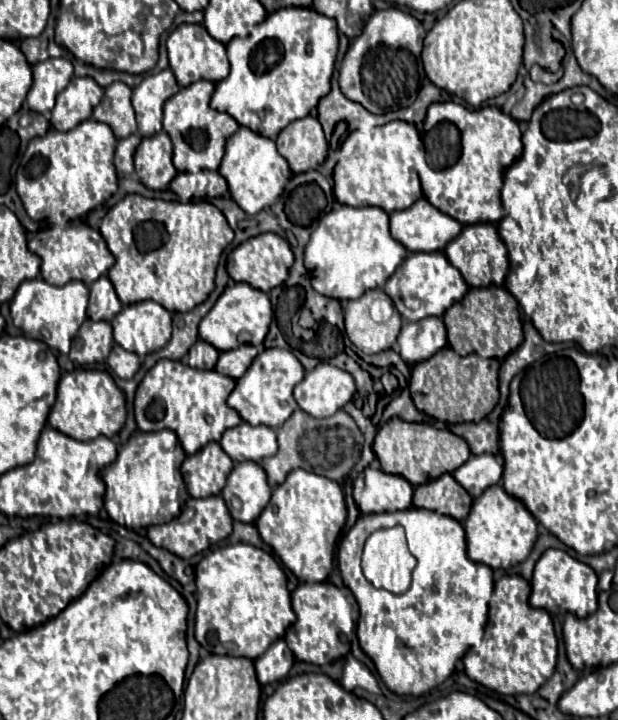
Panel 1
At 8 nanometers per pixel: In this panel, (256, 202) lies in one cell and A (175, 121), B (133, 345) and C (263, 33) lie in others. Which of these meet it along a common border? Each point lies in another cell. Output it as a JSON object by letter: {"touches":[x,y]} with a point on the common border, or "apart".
{"A":{"touches":[225,146]},"B":"apart","C":{"touches":[257,133]}}

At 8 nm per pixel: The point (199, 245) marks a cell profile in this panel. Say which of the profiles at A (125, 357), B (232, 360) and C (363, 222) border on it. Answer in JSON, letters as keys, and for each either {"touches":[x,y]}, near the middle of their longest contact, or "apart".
{"A":"apart","B":"apart","C":"apart"}

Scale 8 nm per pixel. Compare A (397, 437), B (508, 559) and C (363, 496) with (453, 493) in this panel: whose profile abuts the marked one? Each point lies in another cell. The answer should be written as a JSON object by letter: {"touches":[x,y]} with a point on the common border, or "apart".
{"A":{"touches":[434,479]},"B":{"touches":[469,510]},"C":{"touches":[412,496]}}

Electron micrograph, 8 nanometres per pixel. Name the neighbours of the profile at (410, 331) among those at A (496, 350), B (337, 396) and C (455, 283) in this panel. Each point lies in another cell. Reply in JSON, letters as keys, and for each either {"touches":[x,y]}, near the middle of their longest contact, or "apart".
{"A":{"touches":[443,323]},"B":"apart","C":{"touches":[422,319]}}

